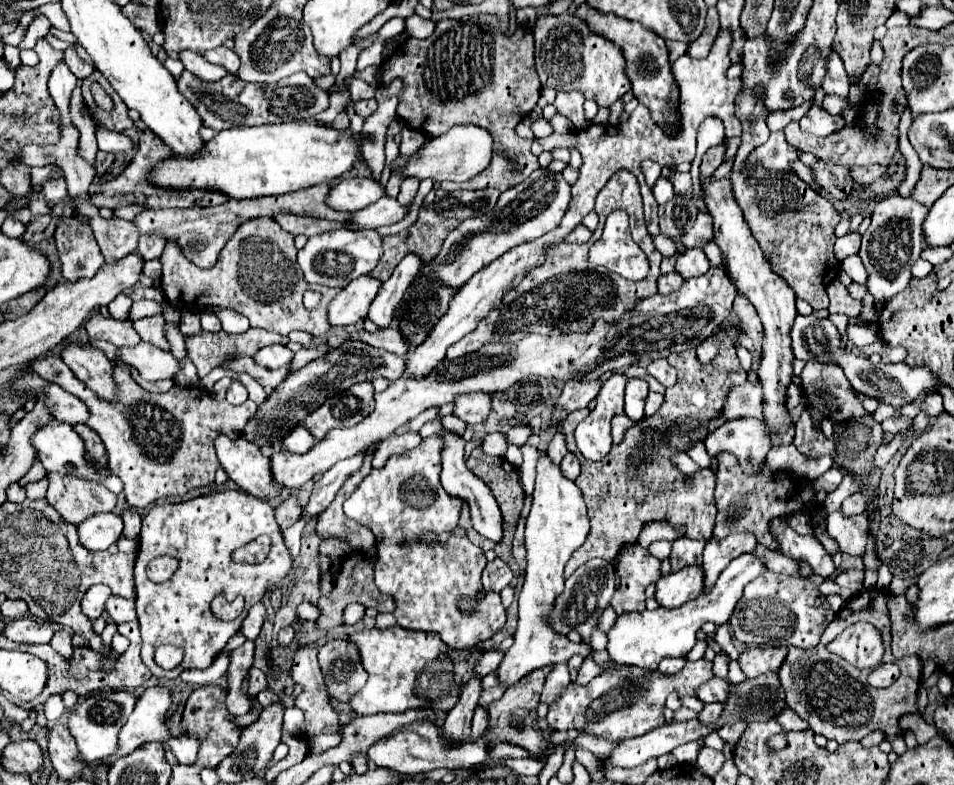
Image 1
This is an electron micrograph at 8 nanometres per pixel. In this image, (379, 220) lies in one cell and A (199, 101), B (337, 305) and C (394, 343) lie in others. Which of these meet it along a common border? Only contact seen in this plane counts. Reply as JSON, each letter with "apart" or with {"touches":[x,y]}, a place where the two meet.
{"A":"apart","B":"apart","C":"apart"}

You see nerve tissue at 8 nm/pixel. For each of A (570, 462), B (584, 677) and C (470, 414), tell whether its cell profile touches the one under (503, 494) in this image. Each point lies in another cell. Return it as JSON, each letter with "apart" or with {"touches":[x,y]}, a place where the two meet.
{"A":"apart","B":"apart","C":"apart"}

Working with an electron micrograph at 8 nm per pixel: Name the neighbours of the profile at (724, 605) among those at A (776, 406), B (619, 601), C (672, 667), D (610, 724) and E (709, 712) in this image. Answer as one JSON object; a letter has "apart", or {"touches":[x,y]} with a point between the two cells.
{"A":"apart","B":{"touches":[633,611]},"C":{"touches":[668,656]},"D":{"touches":[628,664]},"E":"apart"}

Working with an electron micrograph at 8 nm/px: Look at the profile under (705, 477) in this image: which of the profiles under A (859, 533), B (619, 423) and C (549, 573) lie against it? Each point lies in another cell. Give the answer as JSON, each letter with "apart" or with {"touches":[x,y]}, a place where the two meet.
{"A":"apart","B":{"touches":[624,434]},"C":{"touches":[587,534]}}

